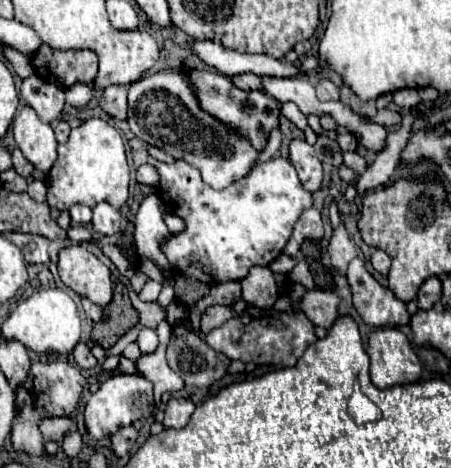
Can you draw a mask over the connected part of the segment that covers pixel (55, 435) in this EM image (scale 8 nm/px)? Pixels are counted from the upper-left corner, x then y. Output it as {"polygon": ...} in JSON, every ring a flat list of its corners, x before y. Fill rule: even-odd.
{"polygon":[[54,417,54,419,42,421,40,429,46,441,62,441,64,435,70,431,70,425,72,425,70,417]]}

